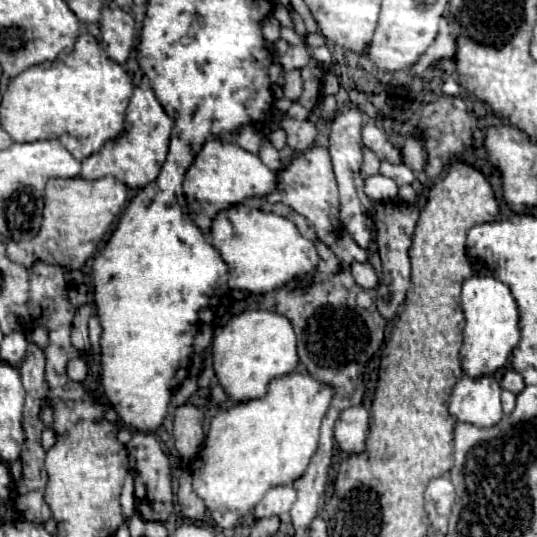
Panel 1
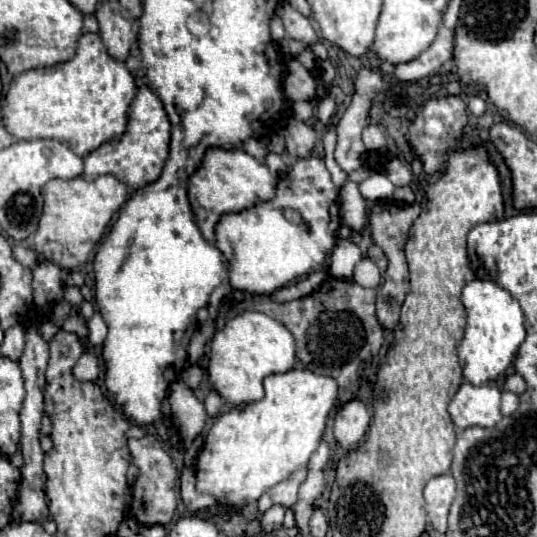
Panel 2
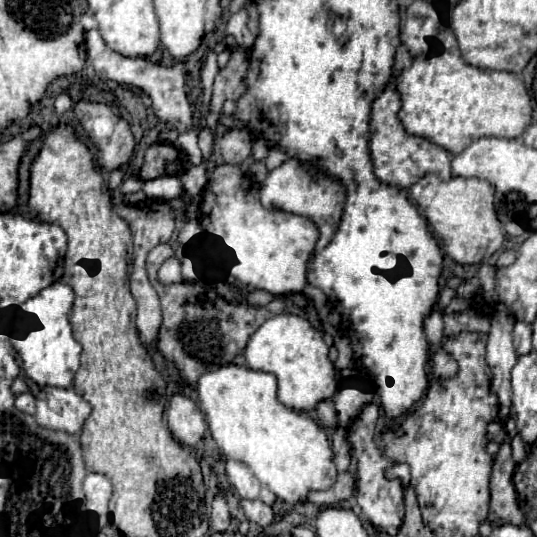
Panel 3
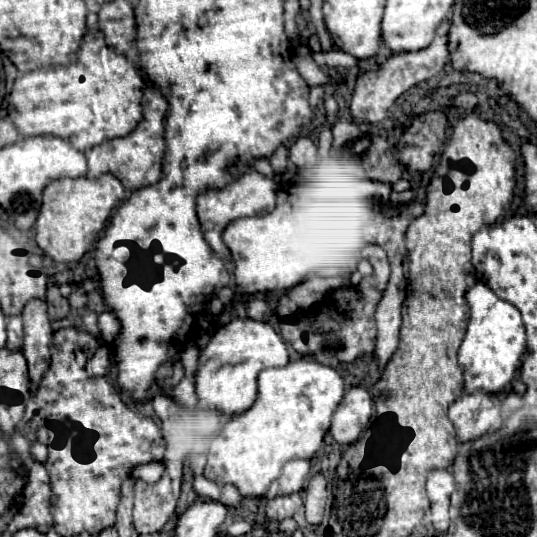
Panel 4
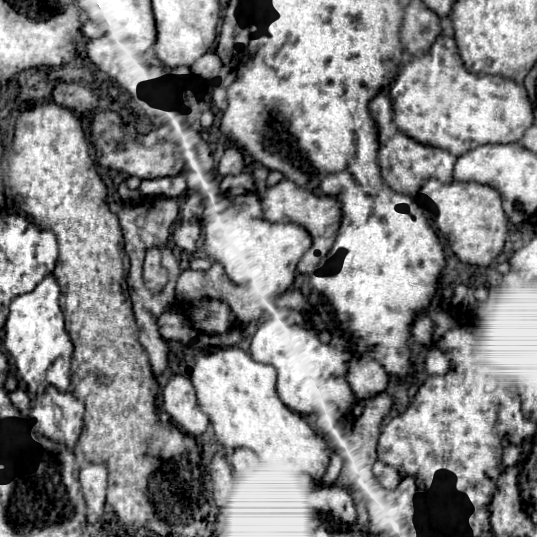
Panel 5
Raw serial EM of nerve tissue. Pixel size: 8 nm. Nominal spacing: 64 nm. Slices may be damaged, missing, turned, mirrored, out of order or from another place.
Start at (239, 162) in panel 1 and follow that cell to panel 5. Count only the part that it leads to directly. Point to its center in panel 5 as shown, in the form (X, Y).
(284, 203)

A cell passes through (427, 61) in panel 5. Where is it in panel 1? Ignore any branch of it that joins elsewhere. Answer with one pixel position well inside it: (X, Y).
(80, 99)

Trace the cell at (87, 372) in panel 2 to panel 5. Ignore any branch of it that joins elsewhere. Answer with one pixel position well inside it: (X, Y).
(436, 365)

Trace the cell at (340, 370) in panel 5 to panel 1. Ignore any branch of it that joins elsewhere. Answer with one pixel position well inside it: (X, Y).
(253, 348)

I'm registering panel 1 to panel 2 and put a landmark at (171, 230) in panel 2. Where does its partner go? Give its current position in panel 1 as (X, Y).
(171, 230)

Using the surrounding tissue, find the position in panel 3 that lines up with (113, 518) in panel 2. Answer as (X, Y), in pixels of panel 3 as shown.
(423, 518)

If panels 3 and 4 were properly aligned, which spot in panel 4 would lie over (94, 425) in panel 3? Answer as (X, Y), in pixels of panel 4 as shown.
(442, 425)

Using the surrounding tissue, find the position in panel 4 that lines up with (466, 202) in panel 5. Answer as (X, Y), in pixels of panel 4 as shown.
(75, 196)

